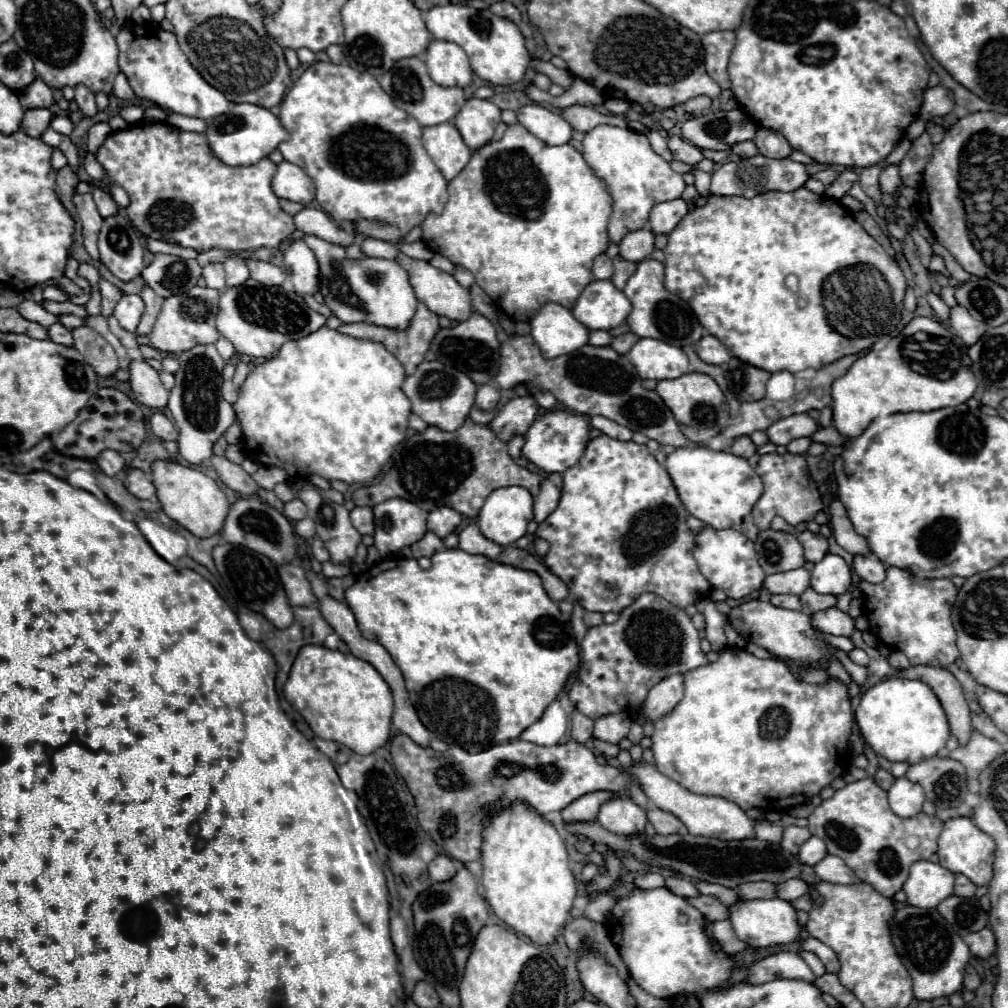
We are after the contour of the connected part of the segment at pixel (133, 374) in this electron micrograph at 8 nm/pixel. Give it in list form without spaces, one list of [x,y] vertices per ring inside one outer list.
[[[146,360],[130,362],[130,386],[136,400],[150,408],[164,408],[168,390],[160,382],[160,374]]]

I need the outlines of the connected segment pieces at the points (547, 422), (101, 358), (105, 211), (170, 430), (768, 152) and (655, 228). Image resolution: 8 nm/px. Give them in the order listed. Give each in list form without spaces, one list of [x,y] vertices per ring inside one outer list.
[[[548,410],[530,424],[530,428],[524,434],[524,440],[526,440],[522,446],[524,458],[528,458],[544,472],[564,472],[582,458],[586,444],[590,440],[590,422],[586,416],[580,416],[576,412]]]
[[[80,326],[72,330],[74,348],[84,356],[84,360],[96,370],[98,376],[114,376],[118,370],[118,360],[112,346],[92,328]]]
[[[96,186],[96,188],[94,188],[94,192],[92,192],[92,196],[94,196],[96,208],[98,208],[98,212],[100,212],[100,216],[102,216],[102,218],[114,216],[114,214],[118,212],[118,206],[116,206],[116,202],[112,200],[112,196],[110,196],[110,192],[108,192],[106,188],[102,188],[102,186]]]
[[[156,412],[150,418],[150,428],[152,428],[154,436],[160,440],[178,440],[178,430],[176,430],[174,422],[162,412]]]
[[[758,128],[754,142],[758,146],[758,152],[768,158],[788,158],[792,154],[792,146],[788,144],[788,140],[780,132],[768,128]]]
[[[682,198],[660,202],[650,212],[650,230],[654,234],[670,234],[686,212],[688,204]]]

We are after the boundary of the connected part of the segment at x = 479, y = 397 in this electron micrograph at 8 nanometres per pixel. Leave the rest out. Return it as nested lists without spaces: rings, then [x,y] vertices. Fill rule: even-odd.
[[[492,384],[478,386],[478,392],[476,392],[476,408],[480,408],[480,410],[496,410],[498,400],[500,400],[500,394],[498,394],[496,386],[492,386]]]

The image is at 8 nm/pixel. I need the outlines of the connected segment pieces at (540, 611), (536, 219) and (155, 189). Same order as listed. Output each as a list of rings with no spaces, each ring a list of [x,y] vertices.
[[[452,548],[452,550],[442,550],[432,556],[432,566],[430,570],[422,570],[414,558],[388,558],[376,564],[370,572],[360,576],[348,590],[346,590],[346,602],[350,610],[356,616],[358,628],[364,638],[380,642],[390,656],[394,658],[396,666],[402,670],[406,688],[410,694],[410,700],[422,720],[422,724],[438,738],[444,738],[448,744],[462,746],[468,752],[480,752],[486,750],[488,746],[502,744],[506,740],[518,738],[530,724],[540,720],[548,704],[558,696],[558,692],[564,688],[566,678],[578,668],[578,646],[574,642],[574,636],[568,628],[568,624],[562,618],[562,612],[558,610],[558,604],[548,598],[546,590],[542,588],[540,576],[532,574],[528,570],[520,570],[514,566],[506,566],[500,562],[494,562],[484,556],[474,556],[464,550]]]
[[[512,124],[506,128],[504,136],[496,142],[488,142],[484,144],[482,148],[478,148],[470,162],[464,166],[464,170],[452,178],[448,182],[448,194],[450,194],[450,200],[446,202],[442,214],[434,214],[430,212],[426,216],[426,220],[422,222],[422,242],[434,250],[436,254],[442,254],[446,256],[452,264],[460,264],[464,268],[468,268],[476,282],[484,288],[484,292],[494,300],[494,304],[498,308],[502,308],[514,322],[530,322],[536,312],[546,304],[546,302],[556,302],[556,304],[562,304],[564,308],[572,308],[578,300],[578,296],[582,294],[582,290],[588,286],[588,282],[592,280],[592,262],[598,254],[606,252],[608,248],[608,218],[612,214],[612,196],[608,194],[606,190],[606,184],[594,174],[594,170],[586,164],[584,156],[570,144],[562,144],[562,146],[548,146],[544,144],[542,140],[538,140],[534,134],[530,134],[522,124]]]
[[[166,122],[128,126],[124,130],[110,132],[96,152],[96,160],[104,168],[102,186],[116,184],[126,190],[130,204],[126,214],[130,222],[146,238],[166,240],[170,244],[194,248],[198,252],[210,248],[224,250],[256,250],[256,248],[278,248],[280,242],[292,236],[294,222],[280,204],[278,196],[272,192],[272,178],[276,174],[276,164],[270,158],[262,158],[252,166],[226,166],[208,146],[208,140],[200,132],[184,132]]]

